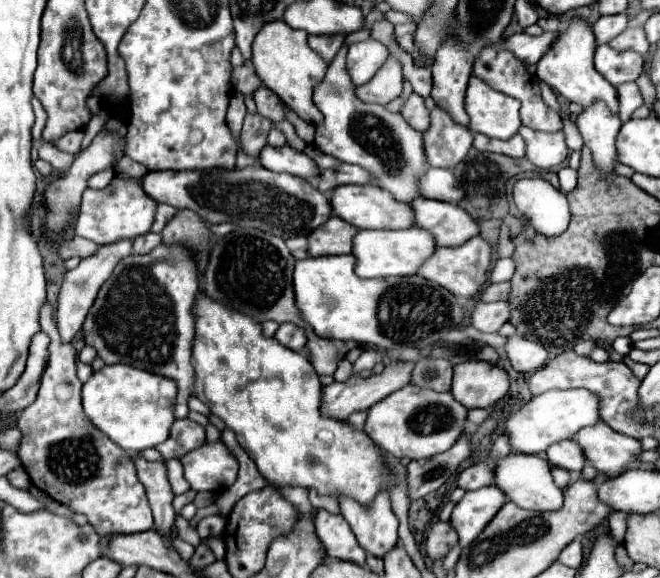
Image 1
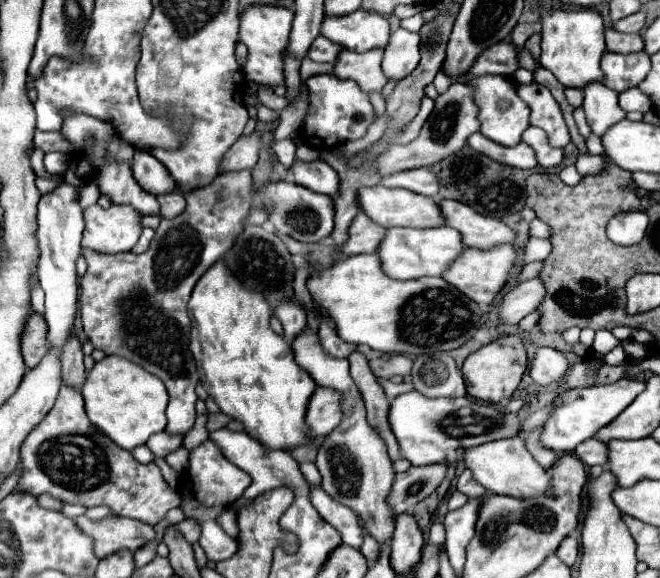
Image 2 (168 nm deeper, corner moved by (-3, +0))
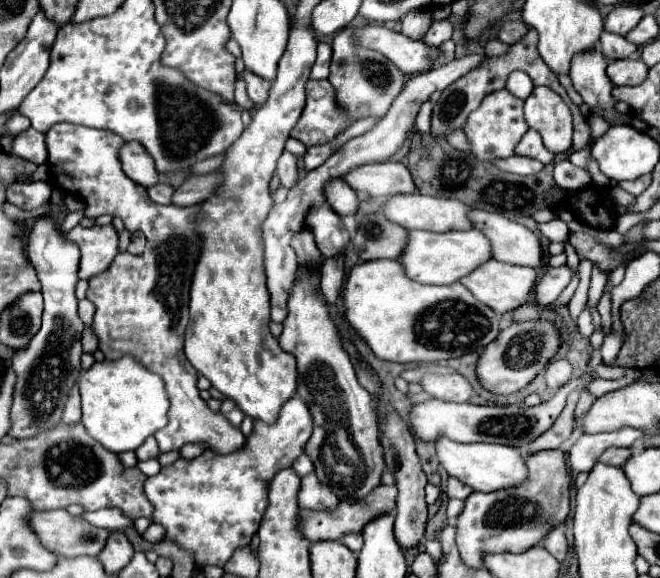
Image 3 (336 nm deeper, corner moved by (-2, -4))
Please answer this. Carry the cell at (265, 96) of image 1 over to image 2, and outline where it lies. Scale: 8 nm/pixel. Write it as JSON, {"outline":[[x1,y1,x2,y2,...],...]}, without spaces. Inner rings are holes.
{"outline":[[259,85,257,95,259,95,259,101,261,101,263,105,267,105,269,109,273,109,275,113,281,113,281,111,287,107,287,105,285,105,285,99,279,97,279,95,273,91,273,87,269,87,269,85]]}

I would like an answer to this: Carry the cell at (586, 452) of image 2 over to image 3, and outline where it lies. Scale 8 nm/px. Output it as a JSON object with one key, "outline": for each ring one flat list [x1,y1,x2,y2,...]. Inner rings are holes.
{"outline":[[612,447,612,449,606,449,598,461,606,463,606,465,612,465,612,467,620,467,620,465,630,457,630,453,632,453,632,449]]}

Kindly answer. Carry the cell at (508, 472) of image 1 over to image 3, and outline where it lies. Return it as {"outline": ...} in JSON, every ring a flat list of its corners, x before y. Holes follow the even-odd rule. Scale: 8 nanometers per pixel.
{"outline":[[440,437,436,441,436,453,438,453,440,465,444,465,444,469,452,477,470,485,474,491,492,493,492,491,508,489,510,485,522,485,528,479,528,467,524,465,524,451,522,449,512,449,508,445,492,443,462,444]]}

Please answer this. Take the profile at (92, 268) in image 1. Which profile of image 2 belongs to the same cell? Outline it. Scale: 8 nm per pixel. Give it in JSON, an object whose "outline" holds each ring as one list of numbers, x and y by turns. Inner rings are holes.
{"outline":[[73,337,73,341,69,341,69,345,65,345,65,353,63,353,61,363,63,363,63,381,65,381,65,385,81,391,81,387,85,383,85,367,83,367,81,343,79,343,77,337]]}

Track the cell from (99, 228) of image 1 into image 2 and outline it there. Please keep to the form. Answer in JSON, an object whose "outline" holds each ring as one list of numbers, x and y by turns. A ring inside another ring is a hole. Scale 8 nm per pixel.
{"outline":[[93,205,85,211,81,245,97,253,131,251,143,229,139,219,141,215,129,209,129,205,111,205,109,209]]}

